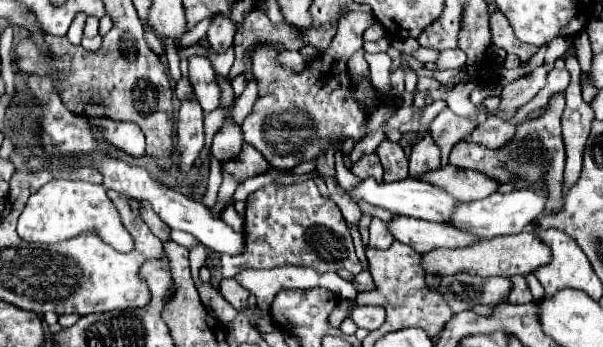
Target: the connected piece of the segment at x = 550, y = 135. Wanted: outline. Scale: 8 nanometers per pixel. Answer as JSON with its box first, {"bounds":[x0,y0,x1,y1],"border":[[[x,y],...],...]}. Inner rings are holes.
{"bounds":[449,93,565,215],"border":[[[553,93],[549,97],[547,109],[541,117],[527,119],[521,125],[517,125],[513,139],[505,143],[501,149],[491,151],[491,149],[481,149],[477,143],[465,143],[459,141],[451,155],[449,163],[461,169],[473,169],[479,171],[487,177],[493,177],[499,185],[513,183],[515,189],[543,189],[549,193],[547,205],[543,215],[559,213],[563,209],[563,167],[565,167],[565,147],[561,141],[561,113],[565,109],[565,93]]]}

